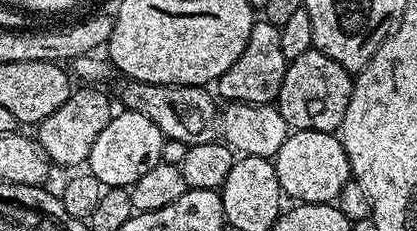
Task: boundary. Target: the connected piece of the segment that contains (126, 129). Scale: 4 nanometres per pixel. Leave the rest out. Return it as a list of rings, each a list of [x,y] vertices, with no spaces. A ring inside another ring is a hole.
[[[122,110],[114,114],[107,129],[95,137],[95,145],[91,145],[87,160],[87,171],[101,182],[102,188],[130,188],[135,181],[139,181],[139,177],[143,177],[143,173],[148,173],[163,162],[161,154],[165,141],[155,121],[143,117],[143,113]]]

